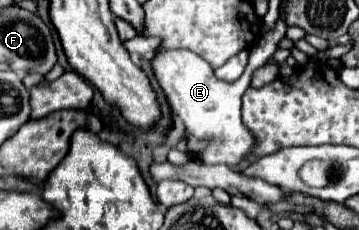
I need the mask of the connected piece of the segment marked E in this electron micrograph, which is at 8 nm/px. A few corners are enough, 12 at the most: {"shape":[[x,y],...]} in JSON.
{"shape":[[280,18],[252,46],[244,74],[218,80],[190,50],[152,68],[204,164],[236,168],[256,148],[244,90],[286,36]]}

